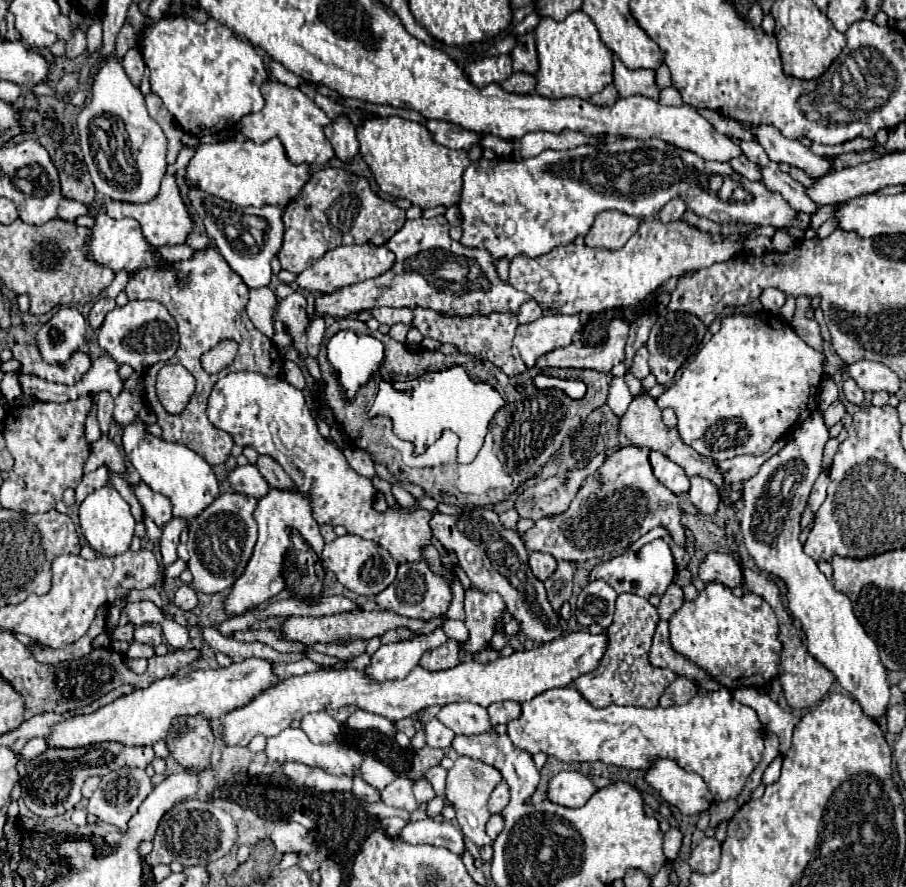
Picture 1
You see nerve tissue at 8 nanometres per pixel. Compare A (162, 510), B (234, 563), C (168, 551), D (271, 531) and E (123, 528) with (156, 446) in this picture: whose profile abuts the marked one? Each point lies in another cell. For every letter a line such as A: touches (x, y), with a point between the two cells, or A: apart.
A: touches (159, 493)
B: touches (205, 508)
C: touches (181, 519)
D: apart
E: apart

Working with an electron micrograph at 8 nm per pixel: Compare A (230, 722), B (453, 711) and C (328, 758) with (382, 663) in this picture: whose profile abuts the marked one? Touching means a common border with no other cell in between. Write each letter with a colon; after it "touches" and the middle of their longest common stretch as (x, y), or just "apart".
A: touches (387, 680)
B: apart
C: apart

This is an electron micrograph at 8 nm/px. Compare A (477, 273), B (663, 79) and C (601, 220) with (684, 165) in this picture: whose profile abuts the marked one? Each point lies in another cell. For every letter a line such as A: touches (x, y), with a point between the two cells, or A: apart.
A: touches (480, 248)
B: apart
C: touches (611, 209)

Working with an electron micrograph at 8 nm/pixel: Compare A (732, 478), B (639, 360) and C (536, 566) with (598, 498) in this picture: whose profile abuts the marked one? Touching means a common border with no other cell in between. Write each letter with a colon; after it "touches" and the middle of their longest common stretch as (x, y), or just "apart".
A: apart
B: apart
C: touches (545, 552)

